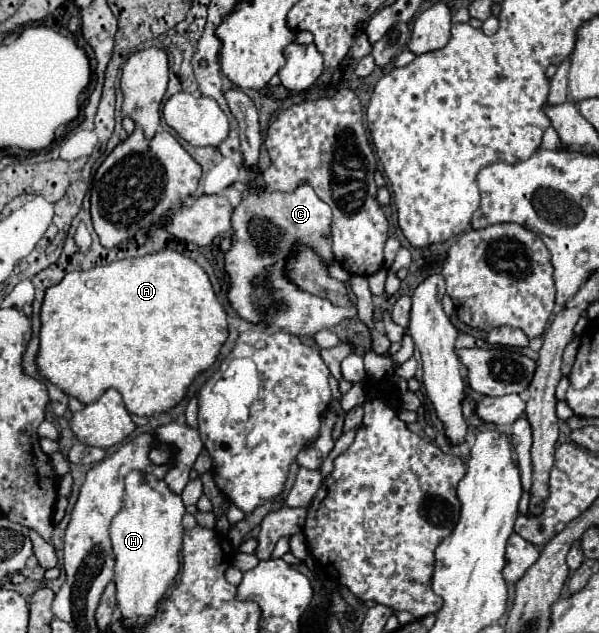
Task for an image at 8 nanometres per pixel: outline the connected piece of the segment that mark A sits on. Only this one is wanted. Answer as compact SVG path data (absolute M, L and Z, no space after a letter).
M165 249L161 253L149 253L143 257L121 259L111 265L93 267L89 271L73 271L73 273L67 273L61 283L49 287L45 293L43 307L41 307L41 347L39 347L39 355L37 355L37 367L45 379L49 379L59 389L63 389L67 395L77 397L85 405L93 403L95 399L99 399L99 395L103 395L103 391L113 387L121 393L123 403L129 413L141 415L141 417L151 417L153 413L165 413L165 411L173 409L187 395L187 389L195 381L195 377L199 373L207 371L215 363L223 343L227 341L227 335L229 335L227 313L225 313L223 305L219 303L205 269L201 265L197 265L191 257L187 257L179 251L173 251L173 249Z

